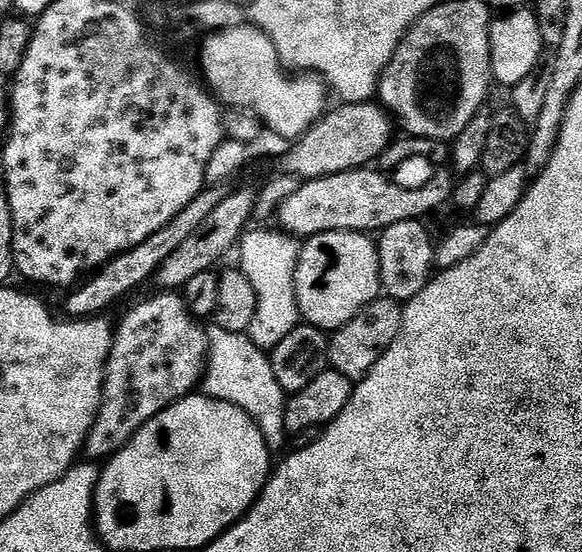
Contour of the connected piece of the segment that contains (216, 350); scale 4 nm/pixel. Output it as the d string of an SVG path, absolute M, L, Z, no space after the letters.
M218 327L207 329L207 363L201 389L206 396L241 407L241 411L257 423L261 435L265 435L265 443L273 451L288 444L289 434L285 427L288 394L283 392L281 383L277 383L273 376L270 356L258 349L247 333L234 333Z

